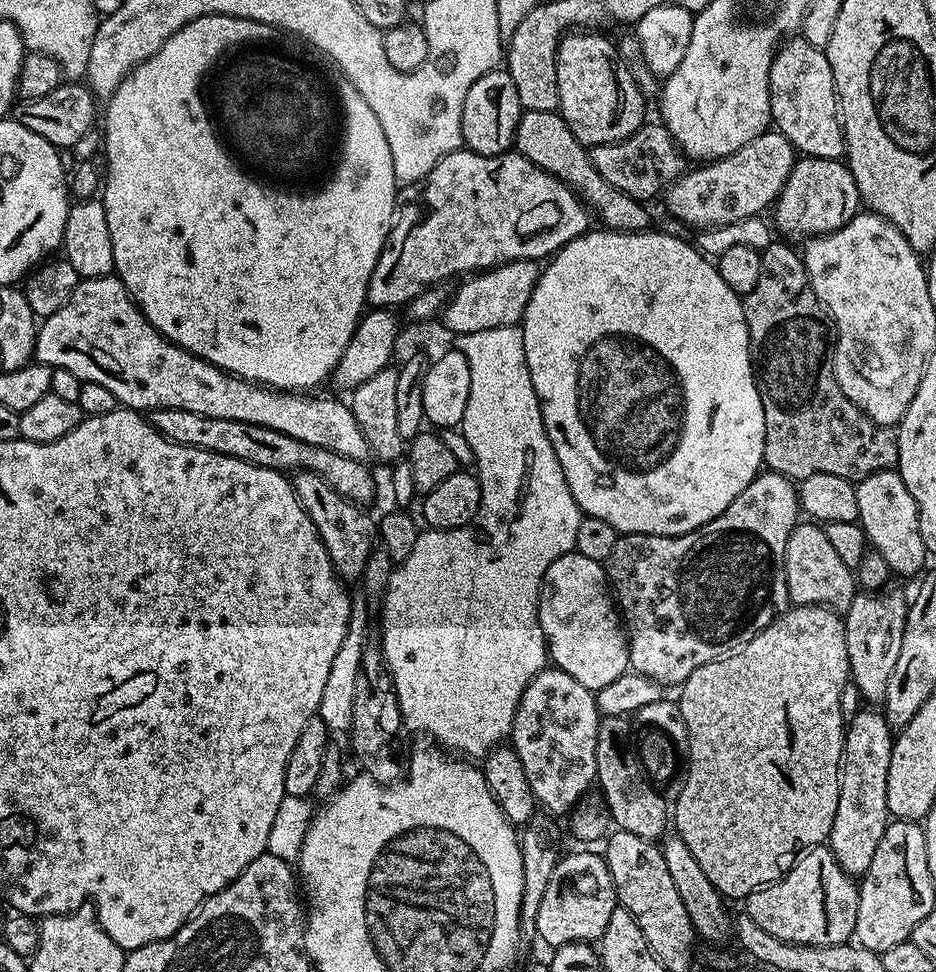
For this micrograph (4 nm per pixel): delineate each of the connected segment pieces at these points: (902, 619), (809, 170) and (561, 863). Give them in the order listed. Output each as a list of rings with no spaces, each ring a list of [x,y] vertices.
[[[860,590],[843,613],[846,634],[846,654],[851,683],[856,685],[861,697],[869,705],[879,705],[886,698],[886,685],[898,653],[902,651],[902,634],[908,617],[909,601],[900,592],[889,590]]]
[[[806,156],[797,159],[790,178],[786,178],[786,186],[782,186],[779,196],[776,197],[774,228],[779,235],[781,232],[784,235],[781,237],[784,238],[825,236],[826,233],[838,230],[851,222],[858,214],[861,204],[860,191],[847,163]]]
[[[576,852],[559,859],[548,882],[536,919],[536,936],[555,950],[564,944],[599,941],[610,922],[610,914],[618,907],[613,876],[603,855]]]

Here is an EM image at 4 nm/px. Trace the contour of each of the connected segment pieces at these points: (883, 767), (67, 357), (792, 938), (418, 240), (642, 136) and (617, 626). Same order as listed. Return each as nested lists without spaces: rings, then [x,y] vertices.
[[[872,706],[861,707],[847,721],[844,730],[844,749],[840,759],[840,785],[838,786],[838,810],[834,814],[834,826],[826,841],[832,849],[834,858],[842,870],[853,878],[863,877],[864,871],[874,859],[874,850],[882,842],[882,834],[890,823],[890,813],[886,806],[886,774],[890,774],[890,754],[892,753],[893,729],[888,726],[888,719],[883,711]]]
[[[115,274],[93,280],[81,279],[74,294],[70,294],[66,306],[62,306],[62,310],[54,314],[43,317],[36,333],[34,360],[35,363],[46,364],[51,369],[70,370],[70,374],[74,374],[82,382],[98,383],[106,387],[116,401],[125,408],[190,410],[206,418],[230,418],[234,422],[250,422],[254,426],[266,426],[270,430],[278,430],[307,444],[314,444],[334,454],[342,454],[355,460],[367,461],[373,455],[362,427],[355,420],[351,407],[345,401],[343,404],[340,400],[315,400],[312,397],[315,395],[312,394],[254,384],[250,380],[241,380],[231,372],[223,372],[221,368],[213,366],[209,360],[193,356],[191,352],[179,348],[173,340],[167,340],[141,314],[140,307],[136,305],[136,301],[128,293],[120,277]]]
[[[803,855],[799,857],[800,861],[804,863],[804,866],[798,866],[798,872],[792,876],[790,874],[790,880],[788,880],[788,884],[786,882],[781,882],[779,878],[773,879],[771,882],[765,883],[763,886],[757,887],[755,892],[751,892],[746,898],[746,905],[748,904],[748,908],[746,908],[746,914],[750,918],[754,918],[754,922],[758,922],[758,926],[762,926],[762,930],[768,931],[769,934],[774,934],[774,938],[778,938],[784,942],[790,942],[791,944],[846,944],[849,943],[853,939],[854,933],[856,931],[856,919],[858,918],[858,912],[822,912],[822,900],[820,900],[820,896],[822,894],[826,894],[824,890],[822,890],[822,886],[820,886],[820,890],[814,890],[814,886],[818,886],[818,884],[806,884],[808,880],[804,880],[804,878],[800,878],[800,868],[804,870],[804,868],[808,868],[806,864],[808,864],[808,860],[812,860],[812,858],[806,858]]]
[[[467,150],[451,152],[441,158],[434,166],[432,173],[425,176],[423,180],[419,180],[417,184],[403,185],[399,189],[398,196],[402,201],[403,207],[399,209],[392,225],[392,233],[389,234],[388,241],[384,244],[382,254],[374,266],[374,274],[370,274],[370,282],[368,283],[368,304],[376,310],[392,310],[397,307],[395,304],[408,306],[412,299],[420,294],[422,290],[439,285],[441,282],[448,282],[444,280],[450,279],[451,276],[461,275],[460,277],[463,277],[465,274],[475,274],[481,270],[494,268],[497,264],[508,264],[512,260],[543,261],[545,258],[559,252],[563,244],[569,244],[571,240],[584,235],[590,228],[590,224],[588,224],[590,212],[584,201],[571,188],[563,184],[558,177],[551,176],[546,170],[542,170],[537,164],[530,162],[515,150],[509,150],[497,156],[483,156],[477,152]]]
[[[643,123],[625,140],[594,144],[590,148],[594,170],[598,170],[598,174],[610,182],[610,186],[641,202],[649,202],[655,196],[657,199],[668,185],[673,184],[686,171],[686,157],[676,144],[676,139],[668,133],[663,123],[655,123]]]
[[[573,550],[550,562],[544,583],[540,586],[540,625],[551,663],[570,674],[570,678],[578,678],[582,686],[595,690],[614,682],[614,678],[629,671],[626,629],[617,601],[610,591],[605,565],[601,561],[586,558],[581,552]]]

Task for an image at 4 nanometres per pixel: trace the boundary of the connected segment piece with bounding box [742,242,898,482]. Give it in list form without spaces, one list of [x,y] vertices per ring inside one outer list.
[[[773,242],[762,249],[758,282],[754,290],[742,298],[756,385],[766,422],[764,464],[793,482],[810,478],[810,474],[838,474],[838,478],[859,482],[875,472],[895,469],[898,462],[896,432],[891,427],[875,424],[862,409],[850,402],[850,398],[846,398],[846,394],[842,394],[836,381],[834,332],[828,310],[812,289],[803,255],[788,245],[791,243],[780,243],[784,244]]]

